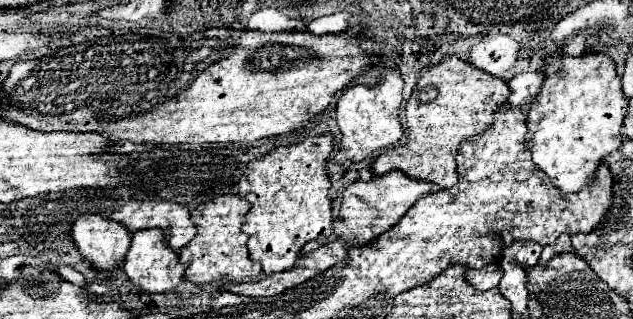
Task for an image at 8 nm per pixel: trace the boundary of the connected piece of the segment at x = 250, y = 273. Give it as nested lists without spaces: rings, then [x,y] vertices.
[[[221,196],[213,202],[201,204],[193,210],[193,222],[197,226],[197,234],[189,246],[179,252],[179,262],[187,268],[185,280],[197,286],[219,286],[235,280],[257,280],[261,276],[261,266],[249,260],[247,252],[247,234],[243,234],[241,226],[245,222],[249,206],[239,196]]]

